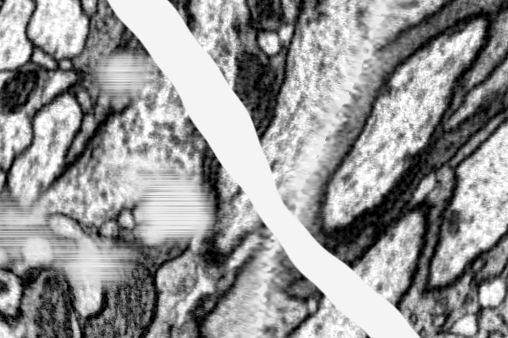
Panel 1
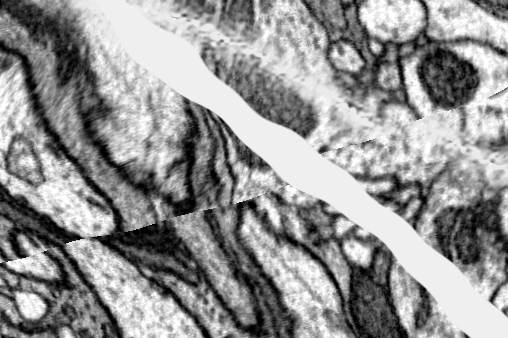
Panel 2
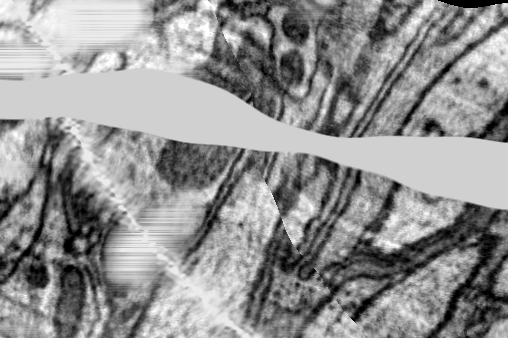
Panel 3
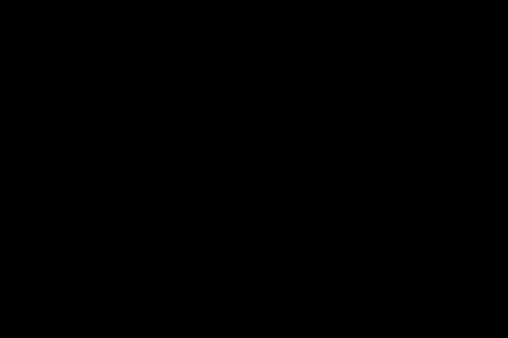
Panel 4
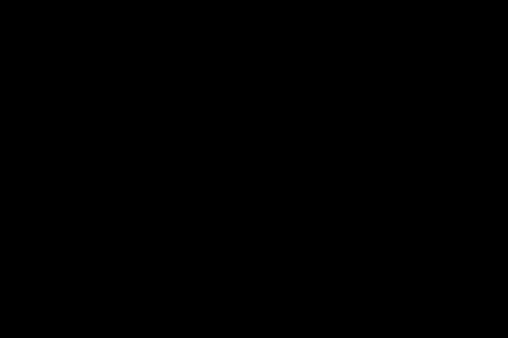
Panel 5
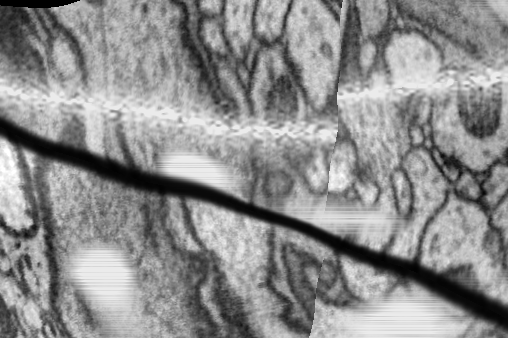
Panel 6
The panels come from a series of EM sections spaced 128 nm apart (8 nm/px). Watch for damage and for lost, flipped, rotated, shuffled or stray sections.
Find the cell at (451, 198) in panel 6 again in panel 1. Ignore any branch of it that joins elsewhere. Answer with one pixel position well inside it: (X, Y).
(53, 128)

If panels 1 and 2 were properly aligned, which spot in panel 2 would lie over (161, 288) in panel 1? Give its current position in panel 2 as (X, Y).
(344, 295)

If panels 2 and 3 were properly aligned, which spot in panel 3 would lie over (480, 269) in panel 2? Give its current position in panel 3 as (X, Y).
(17, 321)

